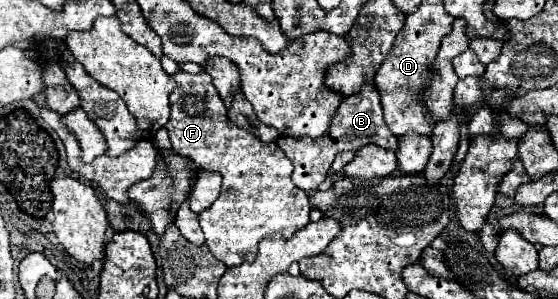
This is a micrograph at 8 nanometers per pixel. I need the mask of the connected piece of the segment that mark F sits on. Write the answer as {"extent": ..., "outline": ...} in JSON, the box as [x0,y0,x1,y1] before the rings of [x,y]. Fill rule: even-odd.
{"extent":[167,73,311,267],"outline":[[[205,73],[173,75],[177,81],[171,93],[171,117],[167,121],[167,131],[175,153],[193,159],[199,169],[217,171],[223,177],[221,195],[203,213],[199,213],[199,223],[205,233],[205,245],[227,267],[241,265],[245,261],[255,261],[259,243],[277,233],[291,239],[309,223],[311,201],[303,189],[291,183],[293,163],[277,143],[263,143],[259,137],[237,127],[229,117],[227,109]]]}

